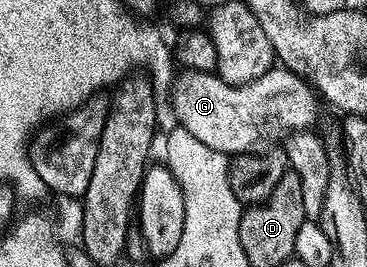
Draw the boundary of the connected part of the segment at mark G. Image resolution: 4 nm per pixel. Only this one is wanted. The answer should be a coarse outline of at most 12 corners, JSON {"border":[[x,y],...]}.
{"border":[[184,69],[171,110],[234,156],[316,125],[316,91],[289,69],[244,86]]}

